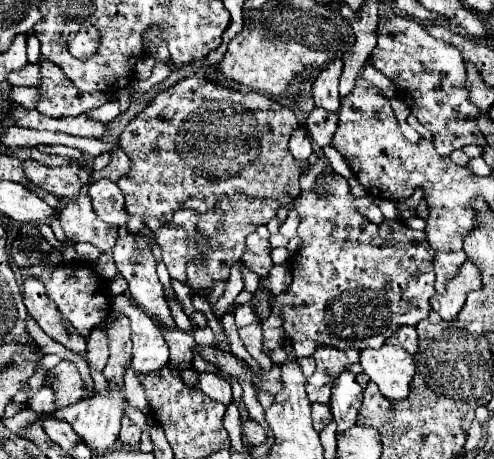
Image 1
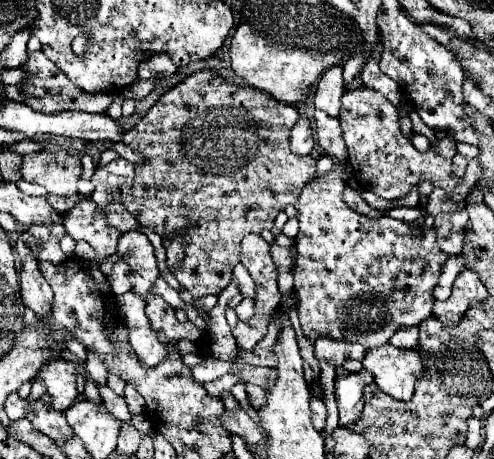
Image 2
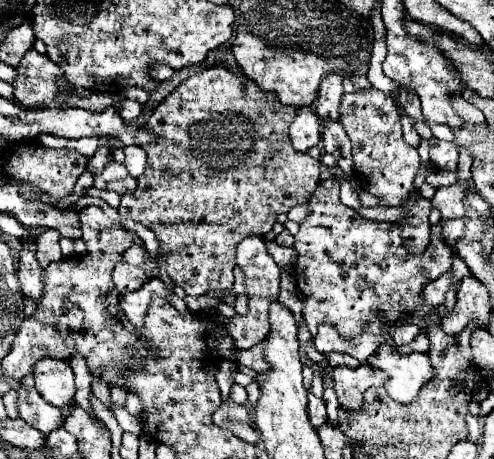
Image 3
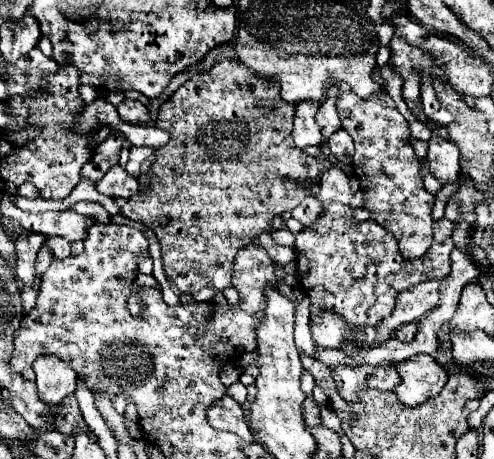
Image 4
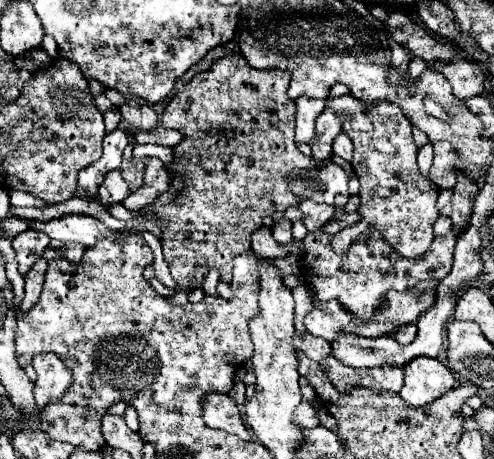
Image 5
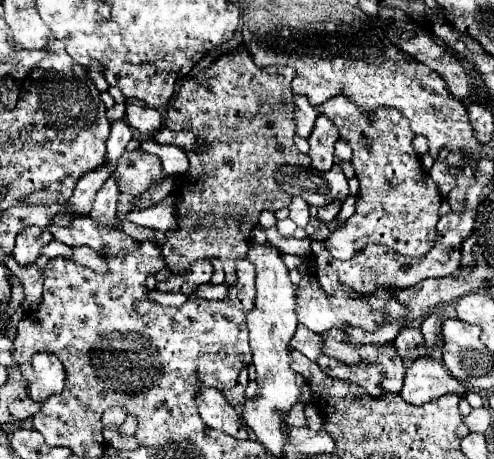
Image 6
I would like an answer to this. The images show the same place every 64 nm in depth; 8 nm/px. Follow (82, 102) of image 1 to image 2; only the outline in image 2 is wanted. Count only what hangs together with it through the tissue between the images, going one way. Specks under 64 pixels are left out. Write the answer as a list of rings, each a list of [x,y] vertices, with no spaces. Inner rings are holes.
[[[30,52],[28,60],[22,66],[28,74],[30,80],[20,86],[22,92],[22,102],[28,104],[30,108],[42,110],[42,112],[58,112],[58,110],[82,110],[82,112],[106,112],[108,106],[112,104],[112,94],[86,94],[80,88],[76,88],[56,64],[52,64],[44,52]]]

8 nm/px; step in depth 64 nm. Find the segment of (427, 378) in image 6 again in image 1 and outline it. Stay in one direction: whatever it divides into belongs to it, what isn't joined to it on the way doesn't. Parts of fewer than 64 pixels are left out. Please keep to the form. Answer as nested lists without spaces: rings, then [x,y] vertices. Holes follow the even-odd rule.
[[[384,344],[378,350],[366,348],[360,352],[360,364],[386,398],[408,398],[410,382],[414,378],[414,356],[404,348],[390,344]]]

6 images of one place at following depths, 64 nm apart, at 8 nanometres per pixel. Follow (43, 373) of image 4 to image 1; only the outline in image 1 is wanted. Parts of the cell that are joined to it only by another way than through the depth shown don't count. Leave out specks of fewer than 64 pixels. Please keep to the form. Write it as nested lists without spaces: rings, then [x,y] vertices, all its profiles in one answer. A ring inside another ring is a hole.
[[[62,360],[56,368],[52,368],[52,376],[54,378],[50,382],[50,388],[54,390],[56,408],[66,408],[86,396],[86,388],[82,384],[82,378],[72,362]]]

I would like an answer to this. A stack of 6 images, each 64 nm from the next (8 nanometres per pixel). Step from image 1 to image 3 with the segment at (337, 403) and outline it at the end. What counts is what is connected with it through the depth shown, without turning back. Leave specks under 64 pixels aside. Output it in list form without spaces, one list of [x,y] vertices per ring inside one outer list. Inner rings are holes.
[[[338,366],[334,368],[334,390],[338,402],[348,410],[358,410],[362,406],[362,394],[370,387],[381,387],[388,376],[380,371],[360,366],[356,370]]]

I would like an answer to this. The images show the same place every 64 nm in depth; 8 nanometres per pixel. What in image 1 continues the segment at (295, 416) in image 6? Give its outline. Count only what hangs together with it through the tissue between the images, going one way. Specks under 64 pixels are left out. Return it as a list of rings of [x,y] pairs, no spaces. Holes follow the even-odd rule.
[[[318,402],[312,404],[312,418],[314,418],[314,430],[322,432],[322,428],[332,420],[328,404],[318,404]]]

